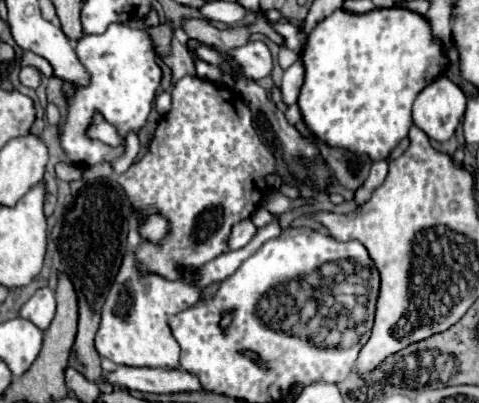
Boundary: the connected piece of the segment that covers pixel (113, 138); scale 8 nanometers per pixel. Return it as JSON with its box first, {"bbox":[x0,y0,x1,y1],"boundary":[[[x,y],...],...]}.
{"bbox":[87,114,123,146],"boundary":[[[95,114],[93,118],[93,124],[89,126],[89,132],[87,132],[91,138],[97,138],[109,146],[119,146],[123,144],[123,138],[117,134],[117,130],[101,116],[101,114]]]}

